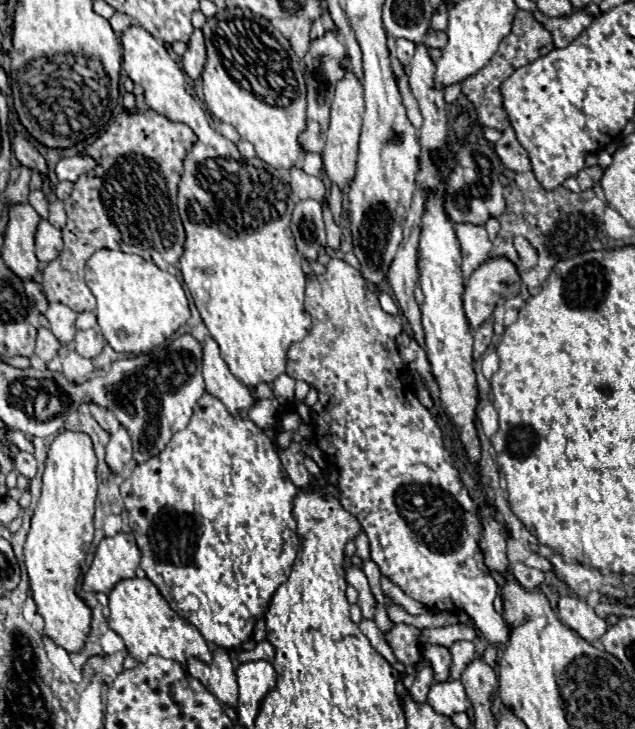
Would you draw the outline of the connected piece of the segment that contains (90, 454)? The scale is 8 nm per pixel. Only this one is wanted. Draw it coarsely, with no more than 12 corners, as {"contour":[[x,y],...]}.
{"contour":[[84,432],[48,448],[24,544],[46,636],[80,652],[74,592],[94,538],[96,454]]}

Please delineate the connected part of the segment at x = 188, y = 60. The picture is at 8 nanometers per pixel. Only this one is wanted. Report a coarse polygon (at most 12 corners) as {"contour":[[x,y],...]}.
{"contour":[[196,28],[182,56],[182,68],[198,78],[206,64],[202,30]]}

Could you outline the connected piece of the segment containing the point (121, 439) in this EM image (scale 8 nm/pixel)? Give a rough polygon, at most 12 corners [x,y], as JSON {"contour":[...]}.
{"contour":[[124,426],[110,434],[106,464],[122,472],[132,460],[132,442]]}

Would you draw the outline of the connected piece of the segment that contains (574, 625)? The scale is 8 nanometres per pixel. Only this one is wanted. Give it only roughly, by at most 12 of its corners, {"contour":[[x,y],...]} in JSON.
{"contour":[[560,598],[558,618],[586,642],[608,624],[582,598]]}

